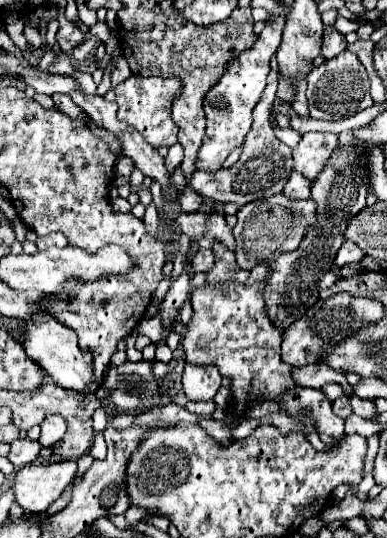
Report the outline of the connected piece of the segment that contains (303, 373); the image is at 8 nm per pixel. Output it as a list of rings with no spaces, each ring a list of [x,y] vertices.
[[[314,364],[314,366],[302,366],[302,368],[292,368],[290,378],[296,386],[308,386],[308,388],[320,388],[326,382],[336,382],[342,384],[342,374],[332,370],[326,364]]]

